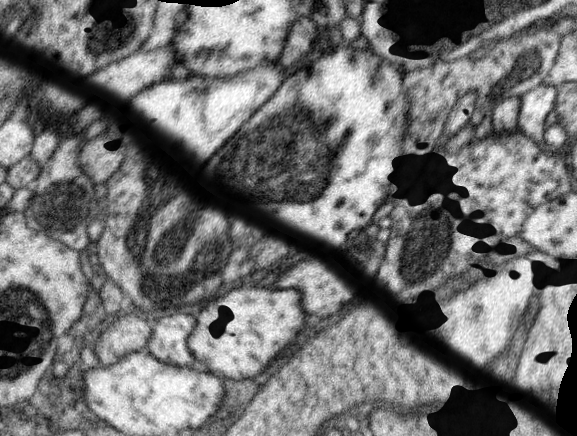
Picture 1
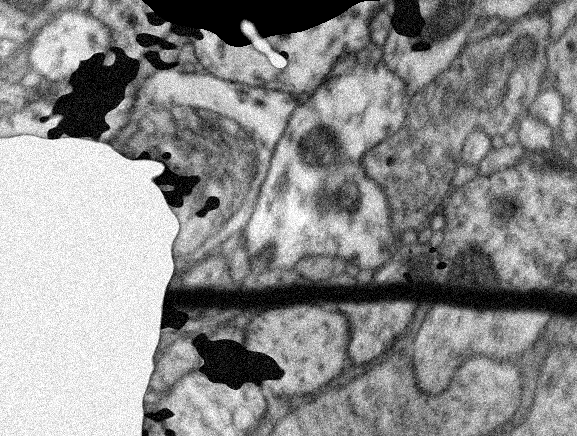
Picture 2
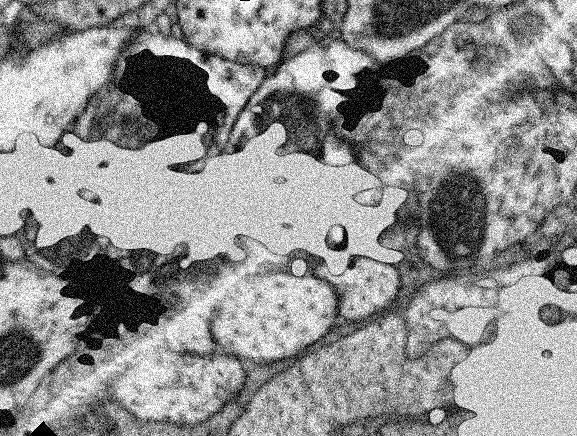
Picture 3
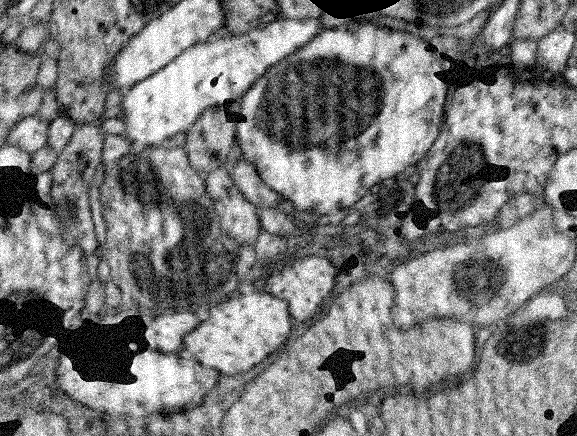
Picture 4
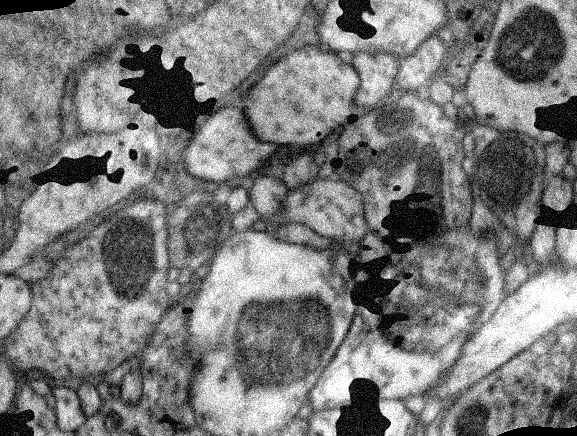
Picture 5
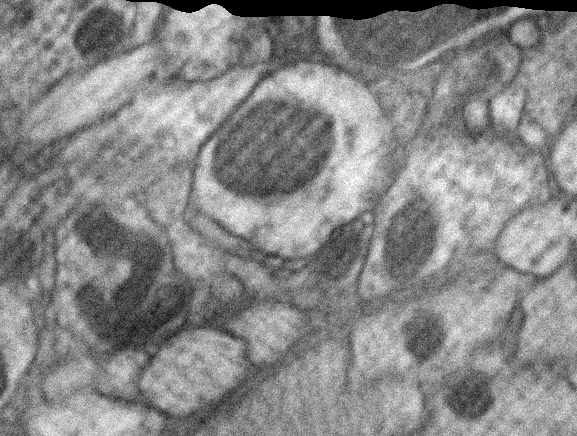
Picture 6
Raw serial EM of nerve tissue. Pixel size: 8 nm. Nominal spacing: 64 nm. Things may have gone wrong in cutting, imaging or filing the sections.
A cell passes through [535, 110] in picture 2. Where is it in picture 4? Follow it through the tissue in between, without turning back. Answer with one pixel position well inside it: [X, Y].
[552, 53]

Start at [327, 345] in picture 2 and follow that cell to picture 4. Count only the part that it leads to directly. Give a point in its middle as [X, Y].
[243, 331]

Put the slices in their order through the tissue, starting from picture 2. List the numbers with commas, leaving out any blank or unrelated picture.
2, 3, 5, 1, 6, 4

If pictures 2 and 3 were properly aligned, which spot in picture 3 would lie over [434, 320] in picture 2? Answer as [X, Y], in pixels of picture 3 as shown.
[418, 308]

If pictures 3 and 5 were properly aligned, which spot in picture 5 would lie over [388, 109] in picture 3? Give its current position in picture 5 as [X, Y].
[183, 368]

